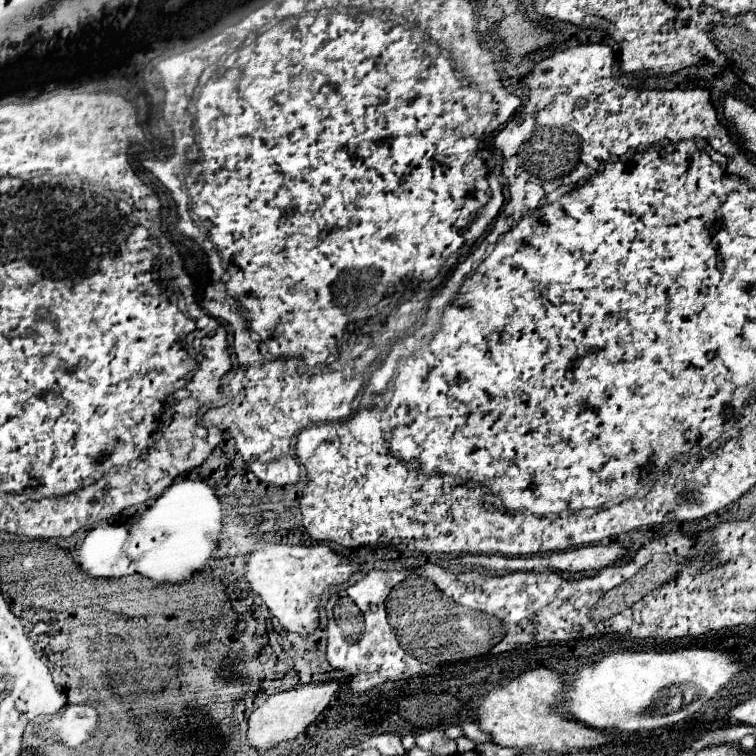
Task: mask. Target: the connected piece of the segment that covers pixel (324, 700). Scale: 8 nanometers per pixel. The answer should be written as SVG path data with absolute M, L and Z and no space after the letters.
M330 681L330 683L300 685L296 689L290 689L290 691L282 691L282 693L272 695L262 707L258 707L250 715L250 723L248 723L250 727L248 727L246 743L250 747L254 747L256 751L268 751L268 749L272 749L274 745L278 745L282 741L296 739L328 707L328 703L336 695L336 691L338 691L338 683L336 681Z

